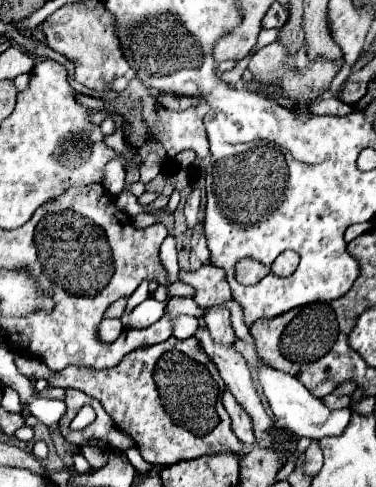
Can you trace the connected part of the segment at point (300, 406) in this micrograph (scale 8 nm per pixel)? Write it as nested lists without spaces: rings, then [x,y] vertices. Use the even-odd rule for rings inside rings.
[[[266,364],[260,366],[260,384],[264,388],[264,394],[268,398],[268,404],[276,416],[276,424],[288,428],[290,432],[294,432],[296,436],[306,436],[306,438],[316,438],[322,440],[326,436],[338,436],[346,430],[348,422],[350,422],[350,408],[340,408],[340,410],[332,410],[324,404],[322,398],[316,398],[300,380],[292,378],[290,374],[284,374],[280,370],[274,370]]]

